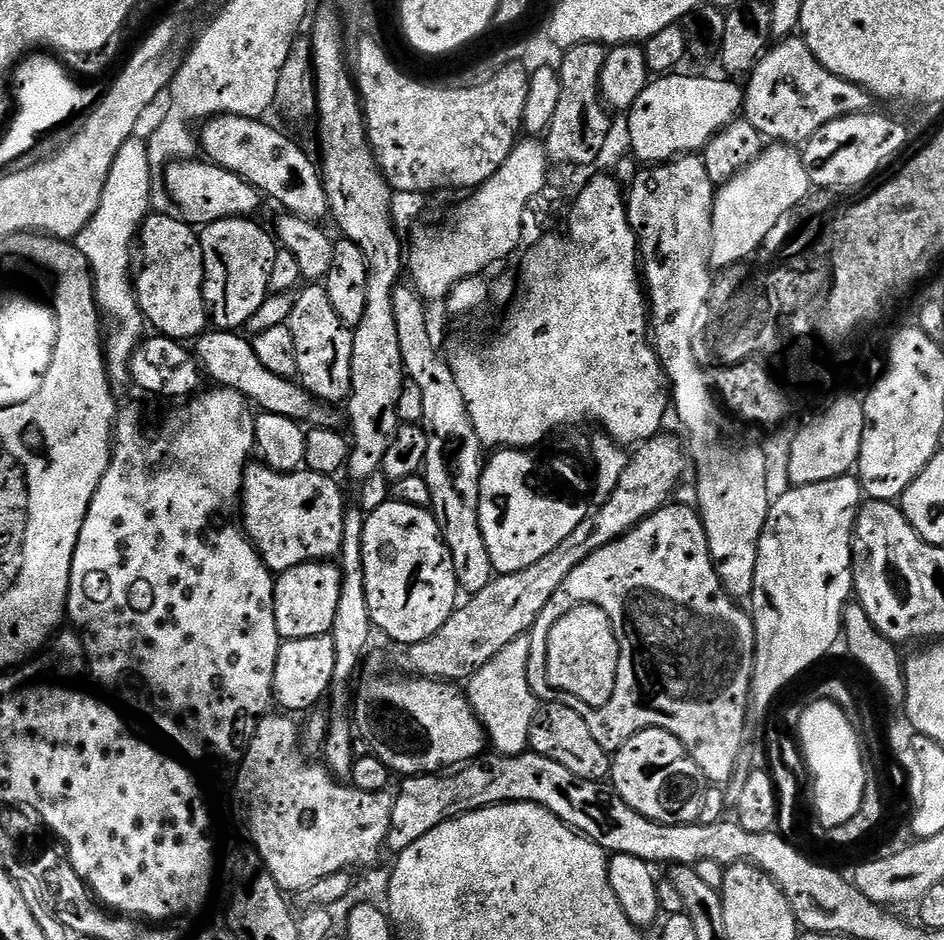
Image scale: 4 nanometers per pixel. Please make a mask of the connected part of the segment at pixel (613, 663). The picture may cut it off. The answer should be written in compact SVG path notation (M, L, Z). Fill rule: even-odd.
M594 604L570 610L547 635L547 678L550 686L581 698L588 706L601 708L610 702L617 684L620 644L609 615Z

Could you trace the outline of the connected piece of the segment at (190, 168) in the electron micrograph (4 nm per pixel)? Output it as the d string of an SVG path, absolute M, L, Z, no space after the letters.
M200 158L172 161L164 170L164 187L173 205L177 209L180 207L179 215L193 226L213 224L215 220L227 220L230 216L255 217L262 201L262 193L249 180L243 180L237 172L226 170L221 164Z

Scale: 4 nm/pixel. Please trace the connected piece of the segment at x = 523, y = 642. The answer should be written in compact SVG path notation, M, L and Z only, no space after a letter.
M527 635L514 638L510 646L498 650L494 658L471 676L467 681L466 695L481 724L486 729L487 739L497 753L515 754L529 747L528 731L536 716L538 701L526 682L526 658L530 658L530 642Z

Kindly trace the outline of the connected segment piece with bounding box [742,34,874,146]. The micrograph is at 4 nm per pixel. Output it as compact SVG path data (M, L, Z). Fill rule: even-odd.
M793 34L777 39L748 73L742 116L769 141L803 146L831 120L869 111L872 103L874 100L869 93L826 70L803 38Z

